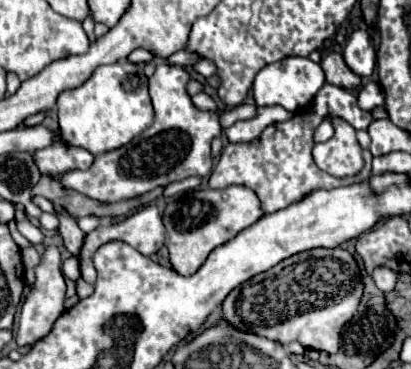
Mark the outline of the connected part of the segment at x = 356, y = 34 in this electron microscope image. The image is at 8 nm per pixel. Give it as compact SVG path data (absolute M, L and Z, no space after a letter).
M357 29L349 37L345 49L343 49L343 59L349 65L353 73L359 77L369 77L375 69L375 43L373 37L367 29Z

